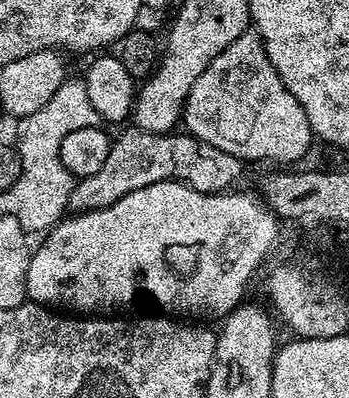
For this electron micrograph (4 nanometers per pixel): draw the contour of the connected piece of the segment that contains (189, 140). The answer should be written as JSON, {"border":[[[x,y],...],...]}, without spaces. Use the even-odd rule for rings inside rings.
{"border":[[[130,126],[127,132],[122,132],[111,143],[108,159],[96,174],[83,176],[77,181],[70,195],[70,208],[75,213],[91,212],[104,206],[112,206],[124,194],[132,194],[132,190],[144,190],[144,186],[152,186],[156,182],[175,180],[195,188],[201,192],[224,192],[235,187],[234,184],[242,176],[244,161],[232,154],[224,154],[224,150],[216,150],[216,146],[208,146],[208,142],[198,140],[182,130],[172,132],[149,132],[137,126]]]}

